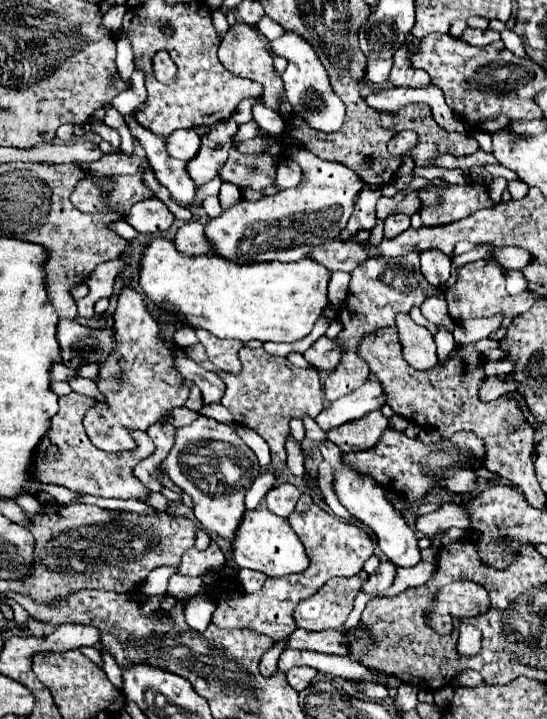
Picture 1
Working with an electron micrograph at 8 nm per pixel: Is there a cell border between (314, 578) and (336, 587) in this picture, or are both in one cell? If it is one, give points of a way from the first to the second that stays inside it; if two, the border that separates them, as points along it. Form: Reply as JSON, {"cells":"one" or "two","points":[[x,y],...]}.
{"cells":"two","points":[[295,613],[296,607],[303,600],[309,599],[313,594],[316,594],[321,589],[321,586],[331,578],[356,576],[363,569]]}

